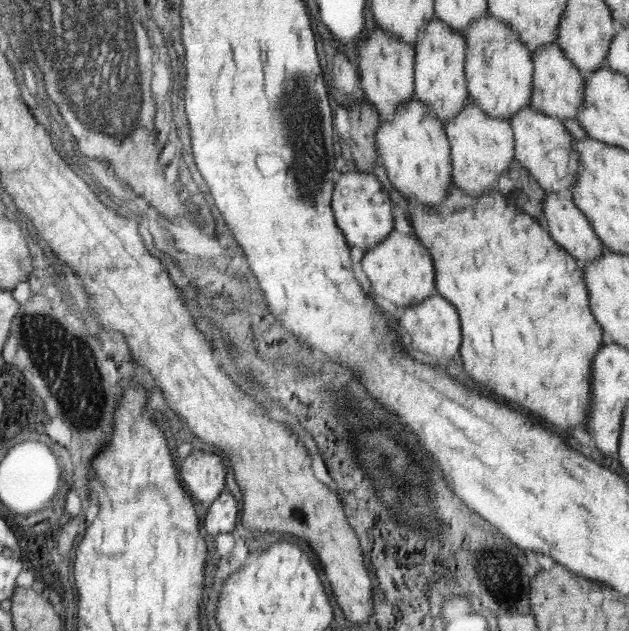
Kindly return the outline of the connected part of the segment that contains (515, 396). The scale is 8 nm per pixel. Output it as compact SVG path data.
M454 184L449 188L449 196L439 207L429 207L418 202L411 202L406 198L409 206L410 218L412 219L412 227L416 231L418 240L429 248L430 254L433 255L435 265L437 267L437 288L438 295L442 295L445 299L449 299L451 303L460 312L462 321L462 346L461 356L464 368L469 376L475 382L490 393L500 396L506 402L515 403L522 408L532 410L534 416L538 416L540 420L546 420L548 424L554 424L556 428L568 430L568 428L581 427L586 430L585 426L589 422L589 406L592 405L593 391L593 364L594 357L597 356L602 346L601 325L595 318L590 307L589 288L585 282L583 269L577 263L577 260L565 251L564 247L552 238L549 232L541 225L540 222L534 220L534 217L523 213L518 207L506 200L501 192L497 190L489 193L482 193L475 197L469 195L464 189L458 188Z

